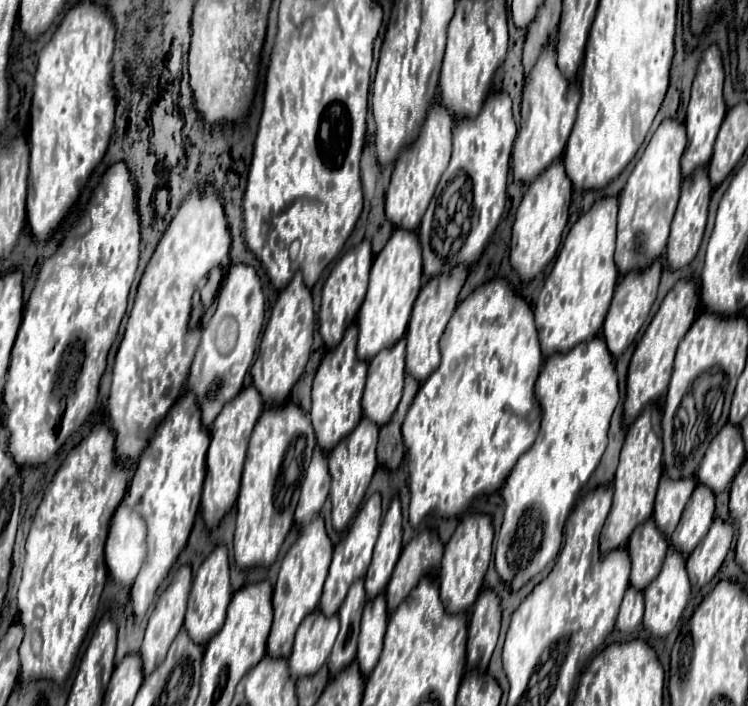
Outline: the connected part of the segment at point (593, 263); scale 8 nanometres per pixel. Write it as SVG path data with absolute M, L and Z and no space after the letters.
M617 197L597 201L589 213L581 215L565 237L551 275L545 281L535 307L535 323L539 331L543 357L553 353L569 353L577 343L593 339L605 321L619 271L613 261L617 233Z

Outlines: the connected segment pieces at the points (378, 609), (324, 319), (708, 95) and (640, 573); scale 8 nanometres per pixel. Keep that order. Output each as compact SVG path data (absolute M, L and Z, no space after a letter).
M385 595L367 601L361 619L361 635L359 635L359 651L357 651L357 663L365 677L371 675L383 651L383 635L387 629L387 619L389 613L385 605Z
M363 239L355 249L349 249L333 267L331 275L327 277L323 285L323 301L321 301L321 311L319 311L319 333L329 349L335 349L343 335L345 329L355 323L355 315L365 299L367 293L367 283L369 283L369 269L373 263L373 253L371 253L371 243L369 239Z
M711 45L701 63L699 63L699 69L697 69L697 75L695 75L695 81L693 81L693 89L691 89L691 101L689 101L689 109L687 109L687 121L685 121L685 127L687 127L687 137L689 137L689 143L687 143L687 149L683 153L683 159L681 159L681 171L683 171L683 177L691 175L697 167L703 167L709 163L711 155L713 155L713 145L715 145L715 137L719 133L719 127L725 119L725 113L727 113L727 107L723 103L723 65L721 65L721 55L719 55L719 49L717 45Z
M653 519L633 531L627 543L627 553L631 557L631 585L635 589L643 591L659 575L667 549L669 543L655 527Z

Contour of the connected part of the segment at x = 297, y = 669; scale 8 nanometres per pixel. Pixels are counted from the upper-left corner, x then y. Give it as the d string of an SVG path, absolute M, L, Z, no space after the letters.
M319 611L307 615L307 619L301 623L295 635L293 653L289 657L291 677L297 679L301 675L315 675L327 661L337 633L339 633L337 617L327 619L325 615L319 615Z

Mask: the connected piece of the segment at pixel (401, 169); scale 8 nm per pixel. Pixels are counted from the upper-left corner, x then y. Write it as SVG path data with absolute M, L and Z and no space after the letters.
M433 105L431 111L427 113L427 123L423 125L423 131L417 143L411 149L403 151L403 159L395 163L391 185L385 197L385 213L395 227L415 231L421 225L421 219L429 207L429 201L435 195L437 183L451 159L451 131L453 131L451 113L443 105Z

